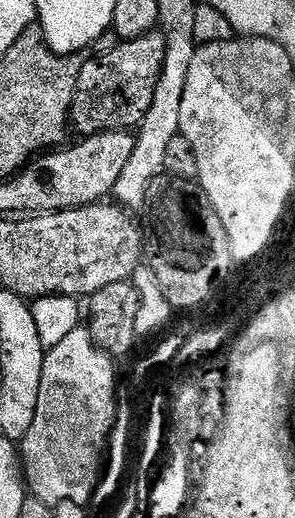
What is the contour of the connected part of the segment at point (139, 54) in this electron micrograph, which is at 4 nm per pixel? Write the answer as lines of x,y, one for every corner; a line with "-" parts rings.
155,31
140,39
118,41
115,46
99,57
87,56
82,63
80,79
76,79
70,121
73,132
75,129
82,137
113,129
133,130
142,124
144,115
148,115
148,107
152,107
152,95
156,95
156,83
160,83
166,34

